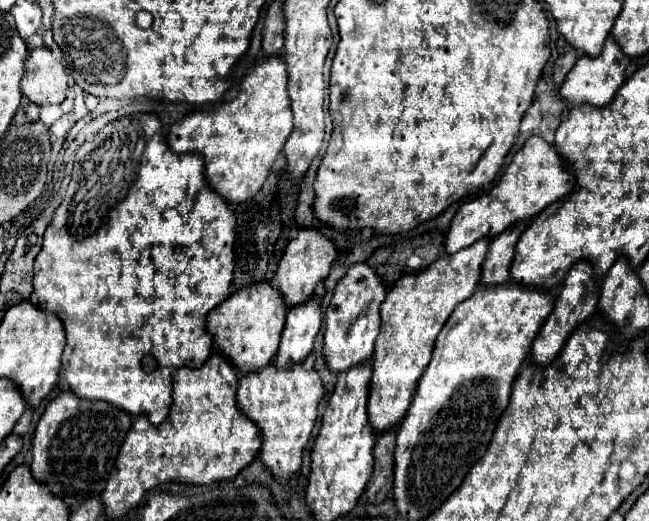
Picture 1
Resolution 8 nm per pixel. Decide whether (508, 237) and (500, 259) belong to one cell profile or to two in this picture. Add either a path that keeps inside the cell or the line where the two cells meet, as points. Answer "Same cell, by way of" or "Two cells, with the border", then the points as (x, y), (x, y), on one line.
Same cell, by way of (495, 256)

